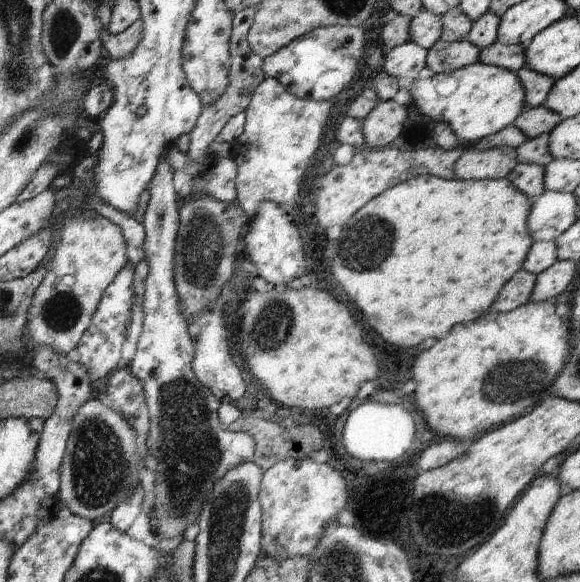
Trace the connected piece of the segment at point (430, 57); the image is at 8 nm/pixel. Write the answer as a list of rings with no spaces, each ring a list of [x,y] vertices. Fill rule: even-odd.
[[[439,39],[427,51],[426,66],[437,75],[475,64],[480,48],[465,40],[450,43]]]

